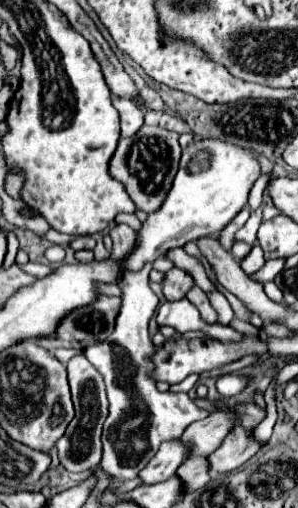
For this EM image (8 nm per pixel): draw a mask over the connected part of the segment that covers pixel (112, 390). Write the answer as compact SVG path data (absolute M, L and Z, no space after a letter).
M143 267L143 271L131 271L131 275L123 275L123 279L117 283L123 289L123 305L117 317L115 331L109 335L99 345L91 345L85 349L85 357L95 365L95 369L103 375L105 385L107 385L107 399L109 399L109 417L103 423L103 459L101 459L101 469L113 475L119 481L129 481L139 475L139 471L149 463L151 457L159 451L161 443L167 439L181 437L183 431L209 415L207 409L199 409L197 403L193 403L187 393L161 393L155 387L155 379L151 377L151 371L155 369L151 355L155 353L155 345L151 343L151 337L147 333L147 325L159 305L157 295L149 287L149 271L153 267Z

